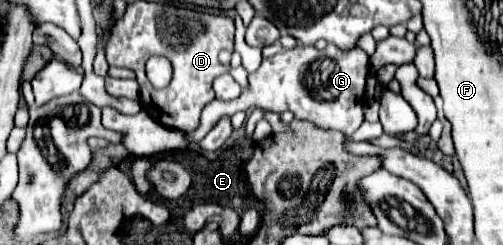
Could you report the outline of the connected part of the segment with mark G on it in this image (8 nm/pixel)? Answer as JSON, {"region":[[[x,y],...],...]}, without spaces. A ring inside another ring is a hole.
{"region":[[[298,45],[266,57],[260,69],[248,77],[250,89],[246,97],[252,99],[254,107],[274,113],[292,111],[296,119],[306,119],[322,129],[336,129],[350,137],[364,121],[364,83],[370,73],[368,59],[362,49],[340,51],[336,45],[328,45],[324,51],[318,51],[316,47]]]}

